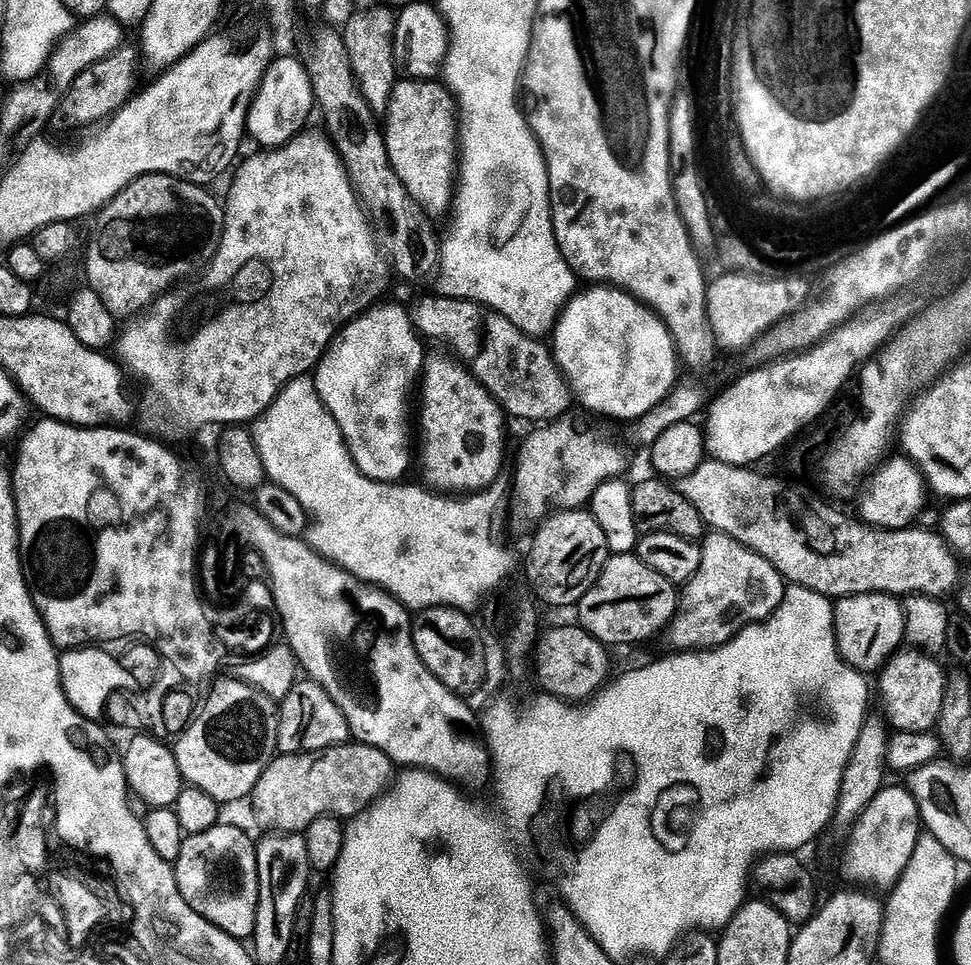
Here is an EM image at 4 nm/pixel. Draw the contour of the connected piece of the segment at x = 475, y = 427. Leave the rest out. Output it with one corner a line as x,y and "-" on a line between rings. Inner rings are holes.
429,359
425,363
424,389
420,392
420,432
424,435
424,445
420,452
418,448
418,456
424,459
424,468
432,475
433,485
441,484
436,486
458,494
475,494
491,489
499,481
496,479
504,464
506,416
471,371
452,360

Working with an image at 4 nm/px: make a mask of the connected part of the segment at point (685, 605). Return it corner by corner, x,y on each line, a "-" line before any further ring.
709,531
700,553
700,573
683,585
682,601
670,626
672,640
680,650
721,648
746,626
772,616
784,600
784,575
762,554
730,538
730,534

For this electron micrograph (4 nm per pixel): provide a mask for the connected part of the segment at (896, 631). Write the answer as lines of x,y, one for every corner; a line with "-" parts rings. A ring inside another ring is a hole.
885,592
845,596
835,601
834,607
836,644
840,647
840,657
857,672
875,673
887,664
891,656
901,651
907,628
904,605
897,597
888,596

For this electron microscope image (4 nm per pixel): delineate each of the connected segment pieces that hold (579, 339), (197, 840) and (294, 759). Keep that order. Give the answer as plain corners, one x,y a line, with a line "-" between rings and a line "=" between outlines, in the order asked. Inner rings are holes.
588,286
583,290
577,291
572,299
568,301
563,309
562,315
556,322
554,329
554,337
556,336
556,348
554,347
554,359
556,365
560,367
564,375
564,379
568,381
568,386
572,390
572,395
577,401
581,400
586,407
592,412
597,412
600,416
613,416
616,420
624,420
623,422
631,422
640,416
646,415
654,410
657,404
665,399
666,394
672,392
676,380
676,364
678,353
676,351
676,343
672,340
671,333
668,332
667,325
643,300
637,300
630,292
625,292
623,288
615,288
613,286
-
647,344
660,344
660,348
664,353
656,356
656,352
652,348
647,348
=
221,822
206,834
187,837
174,863
182,898
202,918
241,942
251,941
259,908
259,870
254,840
240,828
=
359,742
339,744
319,754
277,755
256,783
256,812
268,830
303,833
315,819
355,818
393,787
397,765
382,750

